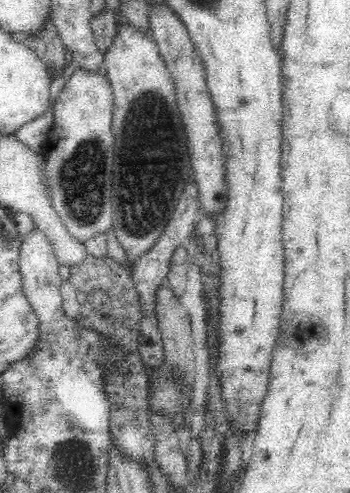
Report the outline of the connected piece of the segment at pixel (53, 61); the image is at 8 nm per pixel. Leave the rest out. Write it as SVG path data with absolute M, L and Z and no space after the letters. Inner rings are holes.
M51 21L46 22L46 32L40 36L28 38L25 34L19 34L16 40L28 50L34 51L52 78L64 76L64 70L70 61L69 52Z

